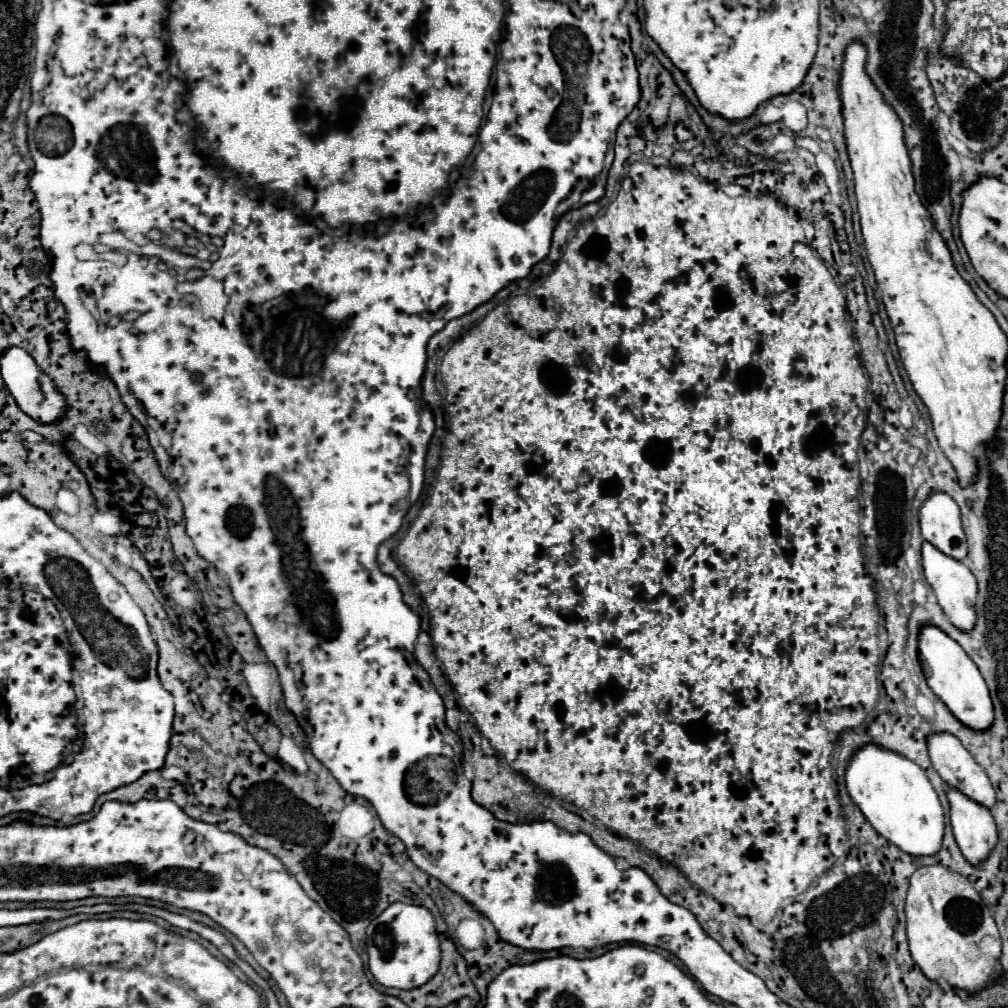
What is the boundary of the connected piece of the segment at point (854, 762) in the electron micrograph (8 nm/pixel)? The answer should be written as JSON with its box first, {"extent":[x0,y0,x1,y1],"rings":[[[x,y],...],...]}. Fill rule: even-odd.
{"extent":[846,743,944,857],"rings":[[[868,743],[860,747],[846,769],[846,789],[870,825],[904,853],[920,857],[940,851],[944,811],[926,773],[904,755]]]}

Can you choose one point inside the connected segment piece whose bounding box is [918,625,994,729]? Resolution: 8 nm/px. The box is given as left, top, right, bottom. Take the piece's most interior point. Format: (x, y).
(952, 675)

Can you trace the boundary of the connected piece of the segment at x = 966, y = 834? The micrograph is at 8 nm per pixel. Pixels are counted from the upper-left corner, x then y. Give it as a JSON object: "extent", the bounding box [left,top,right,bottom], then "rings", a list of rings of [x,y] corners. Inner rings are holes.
{"extent":[946,787,998,865],"rings":[[[952,787],[946,789],[946,797],[950,801],[950,823],[962,855],[972,865],[982,863],[998,843],[990,809]]]}

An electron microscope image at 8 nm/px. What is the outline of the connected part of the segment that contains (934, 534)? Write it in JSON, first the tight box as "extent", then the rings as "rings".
{"extent":[918,491,966,559],"rings":[[[942,491],[930,493],[922,503],[918,517],[922,537],[926,541],[954,559],[966,557],[966,537],[960,525],[960,509],[952,497]]]}

